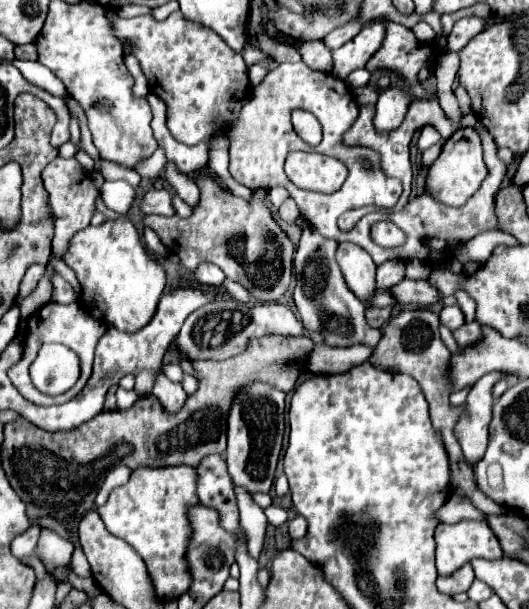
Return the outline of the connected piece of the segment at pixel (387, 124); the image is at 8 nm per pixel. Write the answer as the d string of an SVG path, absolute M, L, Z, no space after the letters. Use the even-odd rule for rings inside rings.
M416 82L416 88L400 90L400 88L386 88L380 92L378 98L378 112L374 118L374 126L378 130L394 130L402 124L406 110L414 98L424 98L424 84Z

